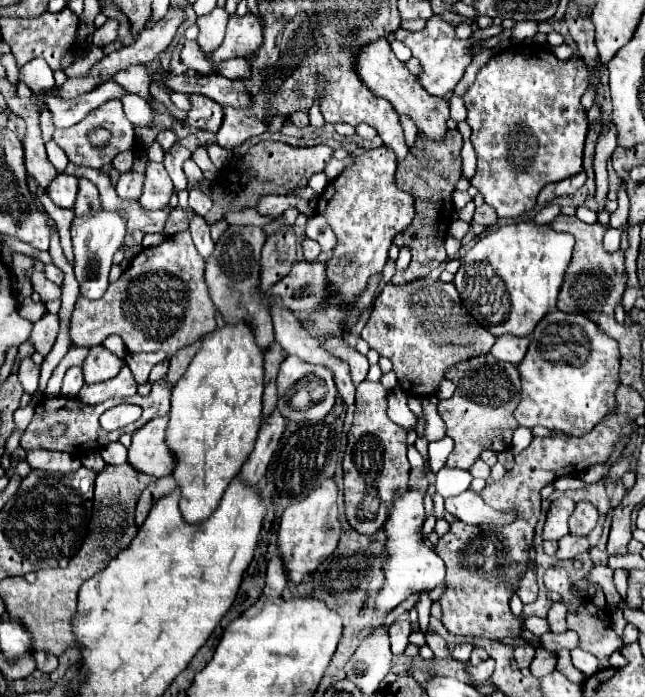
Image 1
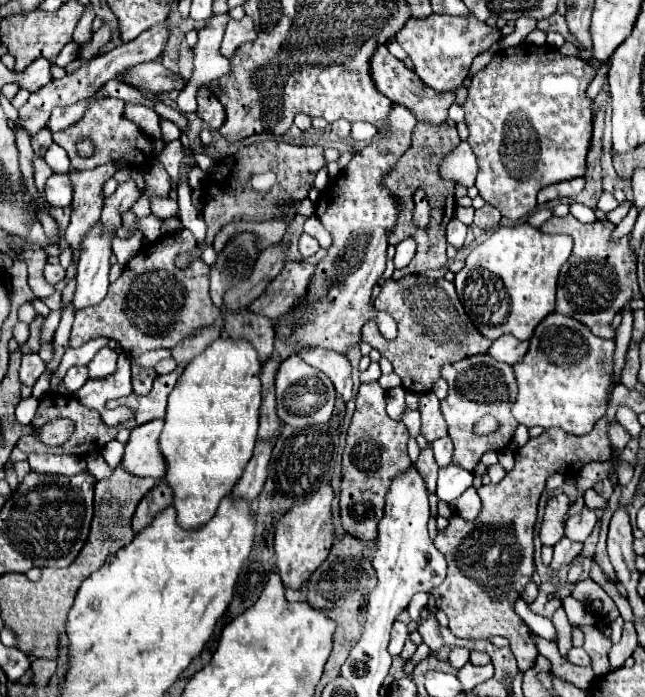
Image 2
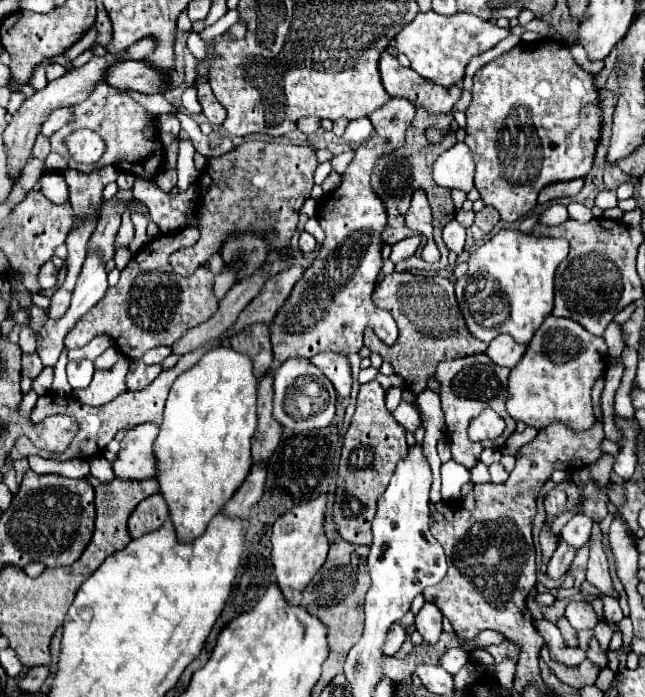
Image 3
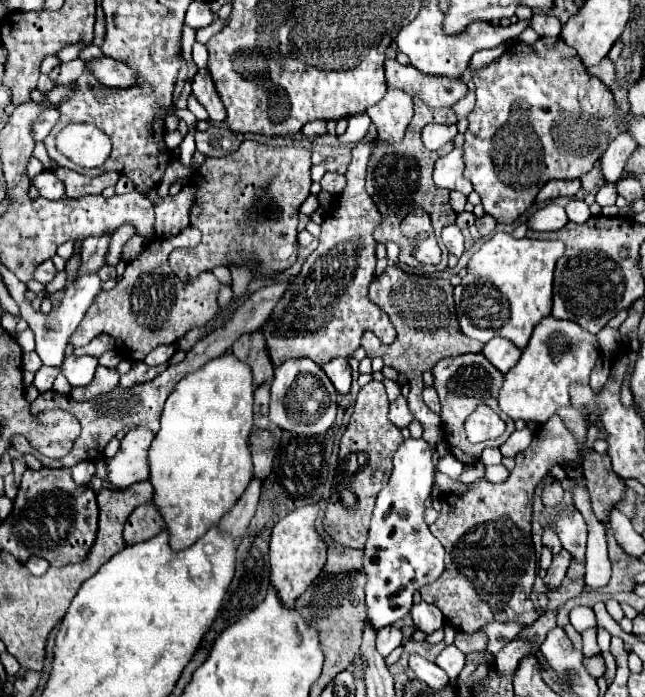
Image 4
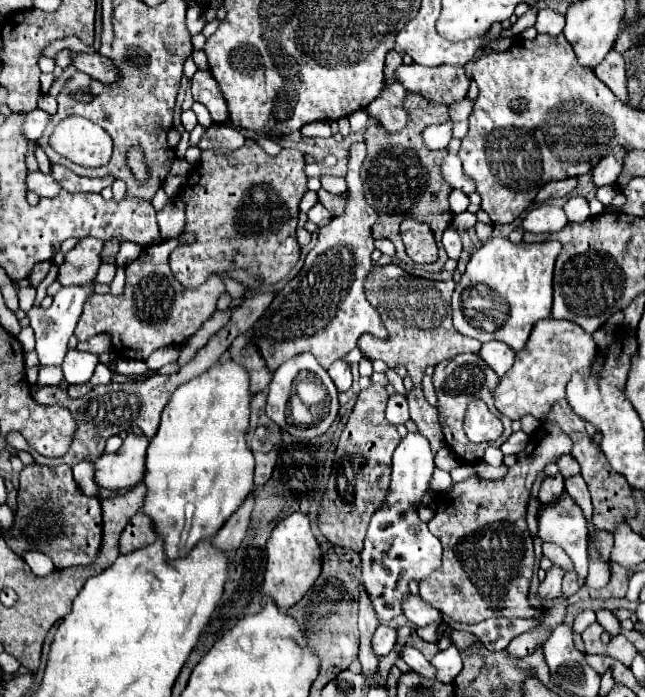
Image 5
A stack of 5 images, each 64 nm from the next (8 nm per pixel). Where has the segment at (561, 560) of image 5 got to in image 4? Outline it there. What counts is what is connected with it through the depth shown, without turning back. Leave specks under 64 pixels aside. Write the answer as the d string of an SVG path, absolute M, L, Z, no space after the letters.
M547 526L544 528L544 538L542 538L542 542L544 542L546 548L550 548L552 554L558 554L558 552L562 550L562 544L560 544L560 540L556 538L556 531L552 527Z

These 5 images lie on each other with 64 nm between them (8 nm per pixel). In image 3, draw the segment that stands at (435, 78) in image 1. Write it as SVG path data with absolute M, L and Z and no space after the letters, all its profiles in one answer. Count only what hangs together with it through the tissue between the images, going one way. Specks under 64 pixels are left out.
M428 10L420 12L406 28L402 28L402 32L396 36L396 48L408 56L412 70L426 80L432 80L440 86L456 86L462 82L470 58L494 48L506 36L510 36L510 28L500 28L494 22L480 20L478 16L440 16L434 10Z

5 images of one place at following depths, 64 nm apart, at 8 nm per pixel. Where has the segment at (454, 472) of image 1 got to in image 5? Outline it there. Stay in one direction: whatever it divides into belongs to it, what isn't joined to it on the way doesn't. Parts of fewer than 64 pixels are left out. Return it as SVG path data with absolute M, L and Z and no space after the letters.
M442 446L442 448L436 452L436 466L438 466L440 470L446 470L446 472L448 472L448 470L460 466L460 458L456 456L454 450L450 450L448 446Z

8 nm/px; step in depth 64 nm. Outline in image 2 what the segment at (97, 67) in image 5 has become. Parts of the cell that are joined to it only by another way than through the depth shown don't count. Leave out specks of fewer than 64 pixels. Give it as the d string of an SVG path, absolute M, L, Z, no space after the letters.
M152 60L148 64L136 64L136 68L128 68L128 72L122 72L120 80L152 94L182 90L186 86L186 80L166 70L160 60Z

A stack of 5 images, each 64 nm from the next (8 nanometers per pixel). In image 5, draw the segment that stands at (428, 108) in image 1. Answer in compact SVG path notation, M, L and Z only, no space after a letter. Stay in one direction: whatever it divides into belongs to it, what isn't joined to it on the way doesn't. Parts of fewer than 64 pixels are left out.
M412 64L400 66L396 74L398 82L402 82L408 92L418 92L426 100L438 104L464 100L470 86L470 78L464 68L424 68L420 64Z

